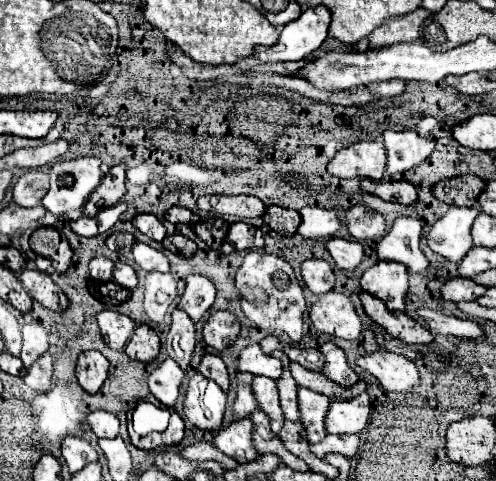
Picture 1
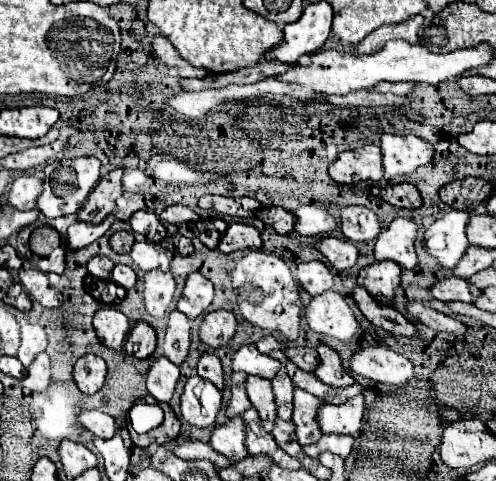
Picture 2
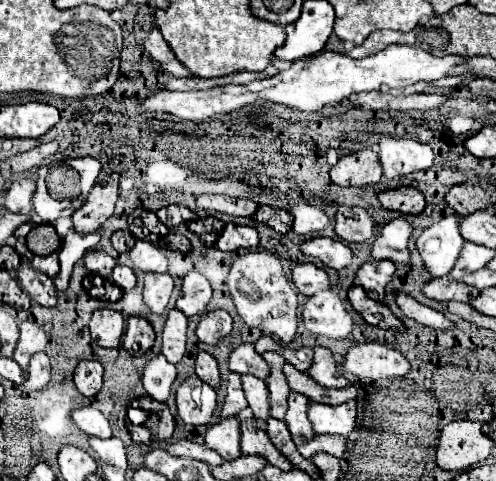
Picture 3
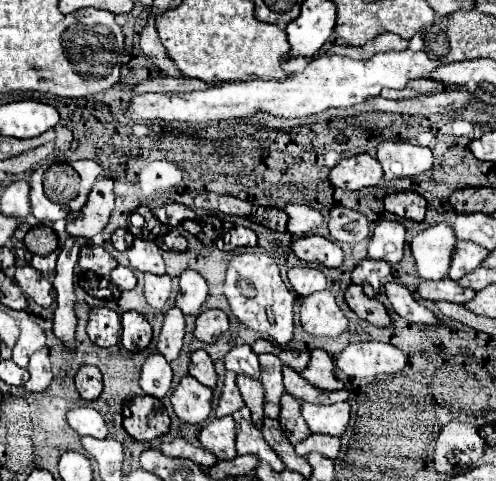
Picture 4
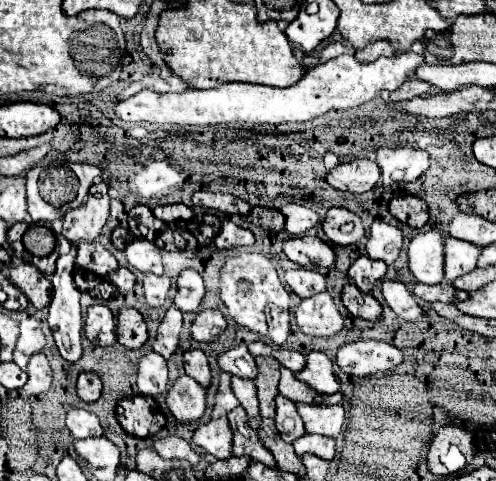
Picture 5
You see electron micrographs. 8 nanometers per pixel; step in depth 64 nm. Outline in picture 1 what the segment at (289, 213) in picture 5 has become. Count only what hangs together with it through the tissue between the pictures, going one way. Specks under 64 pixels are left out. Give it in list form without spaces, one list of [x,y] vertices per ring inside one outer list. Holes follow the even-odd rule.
[[[302,208],[300,210],[300,226],[298,234],[304,238],[332,238],[340,230],[340,220],[334,210],[324,210],[324,208]]]

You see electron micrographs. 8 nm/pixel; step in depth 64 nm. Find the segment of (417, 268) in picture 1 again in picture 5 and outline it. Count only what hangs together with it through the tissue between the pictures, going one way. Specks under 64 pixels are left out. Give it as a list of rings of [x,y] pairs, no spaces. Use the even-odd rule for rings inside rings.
[[[374,220],[368,232],[366,242],[366,256],[370,260],[382,260],[392,264],[402,248],[402,232],[396,226],[390,226],[382,220]]]

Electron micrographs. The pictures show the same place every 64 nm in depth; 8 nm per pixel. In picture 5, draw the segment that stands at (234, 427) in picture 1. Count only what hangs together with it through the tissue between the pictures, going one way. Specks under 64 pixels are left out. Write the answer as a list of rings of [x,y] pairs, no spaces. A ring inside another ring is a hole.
[[[218,418],[198,426],[192,434],[192,444],[218,460],[226,460],[232,454],[232,432],[228,432],[228,420]]]

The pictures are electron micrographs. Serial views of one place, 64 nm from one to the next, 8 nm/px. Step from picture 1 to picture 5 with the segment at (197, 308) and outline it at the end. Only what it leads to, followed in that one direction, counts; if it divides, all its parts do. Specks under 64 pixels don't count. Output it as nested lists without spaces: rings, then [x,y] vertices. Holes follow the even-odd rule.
[[[182,270],[178,276],[178,292],[174,296],[174,306],[180,312],[196,312],[204,298],[204,282],[196,270]]]

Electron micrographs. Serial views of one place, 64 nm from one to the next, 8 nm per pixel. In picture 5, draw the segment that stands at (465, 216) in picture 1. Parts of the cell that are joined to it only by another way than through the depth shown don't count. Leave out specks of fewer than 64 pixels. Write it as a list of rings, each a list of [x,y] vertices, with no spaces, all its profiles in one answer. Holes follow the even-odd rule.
[[[428,230],[410,240],[408,268],[416,282],[442,284],[444,282],[444,236],[440,230]]]

